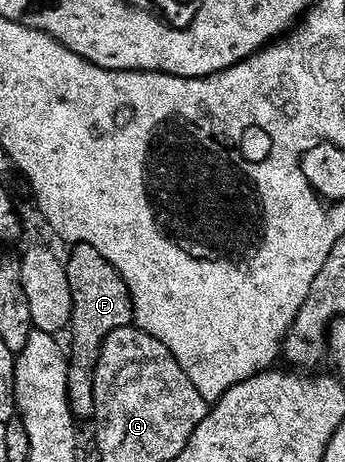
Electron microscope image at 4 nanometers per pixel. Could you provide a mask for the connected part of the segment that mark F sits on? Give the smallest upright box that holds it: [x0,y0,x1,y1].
[65,243,135,421]

